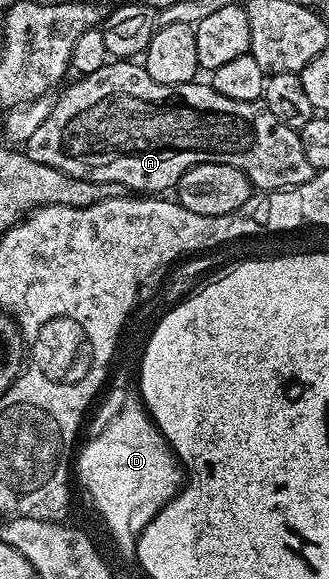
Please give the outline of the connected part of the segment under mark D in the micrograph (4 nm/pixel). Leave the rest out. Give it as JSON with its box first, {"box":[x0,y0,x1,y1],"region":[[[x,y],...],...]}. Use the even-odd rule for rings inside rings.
{"box":[75,407,183,552],"region":[[[125,407],[121,419],[101,434],[93,447],[80,448],[75,459],[75,475],[81,478],[95,510],[101,514],[107,530],[113,534],[121,551],[136,552],[137,538],[152,519],[175,498],[183,486],[183,468],[148,411],[142,407]]]}

